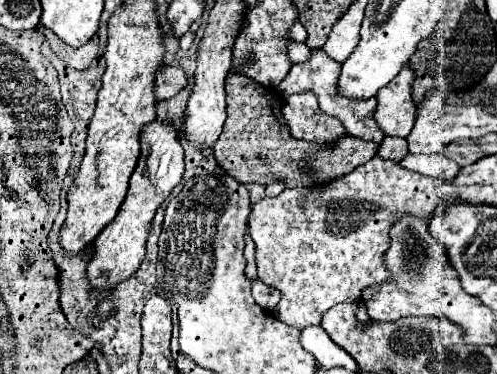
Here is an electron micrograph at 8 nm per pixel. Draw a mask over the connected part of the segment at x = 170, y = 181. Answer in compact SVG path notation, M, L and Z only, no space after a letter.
M153 121L149 127L145 127L141 133L139 163L131 175L127 197L121 203L117 217L93 241L93 257L87 269L87 277L93 287L99 291L109 291L113 285L125 281L137 271L145 257L145 241L149 235L151 219L157 207L169 197L171 189L181 181L183 169L183 147L177 143L173 125L161 125L159 121Z

